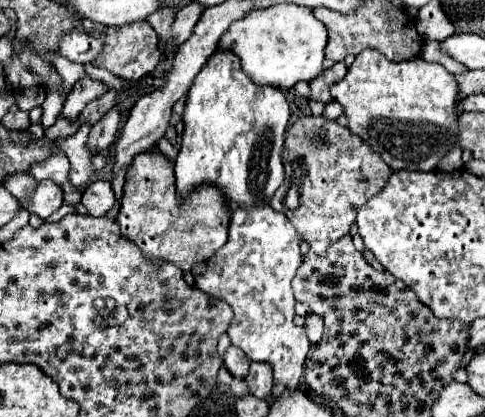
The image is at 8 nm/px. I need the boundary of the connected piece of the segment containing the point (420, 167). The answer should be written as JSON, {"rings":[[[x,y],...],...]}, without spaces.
{"rings":[[[366,49],[356,55],[356,61],[348,67],[348,75],[340,83],[332,85],[330,91],[332,99],[338,101],[346,111],[346,117],[350,121],[348,129],[370,143],[372,149],[380,153],[384,163],[394,171],[434,171],[440,159],[458,143],[458,83],[454,75],[450,75],[440,63],[428,63],[420,57],[394,63],[386,59],[384,53]]]}

